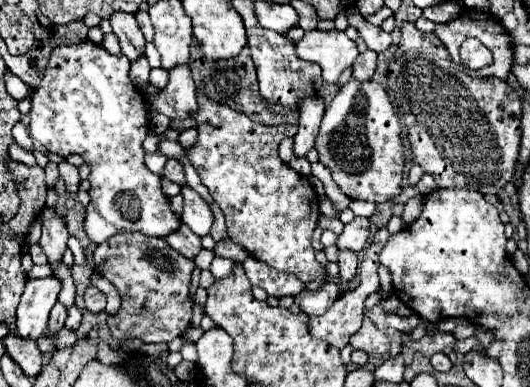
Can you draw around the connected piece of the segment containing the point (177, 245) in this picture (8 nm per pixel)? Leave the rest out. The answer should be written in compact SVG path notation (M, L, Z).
M181 224L181 228L175 234L169 234L165 240L169 242L171 248L181 252L185 258L195 258L201 250L201 238L195 232L187 230L185 224Z

